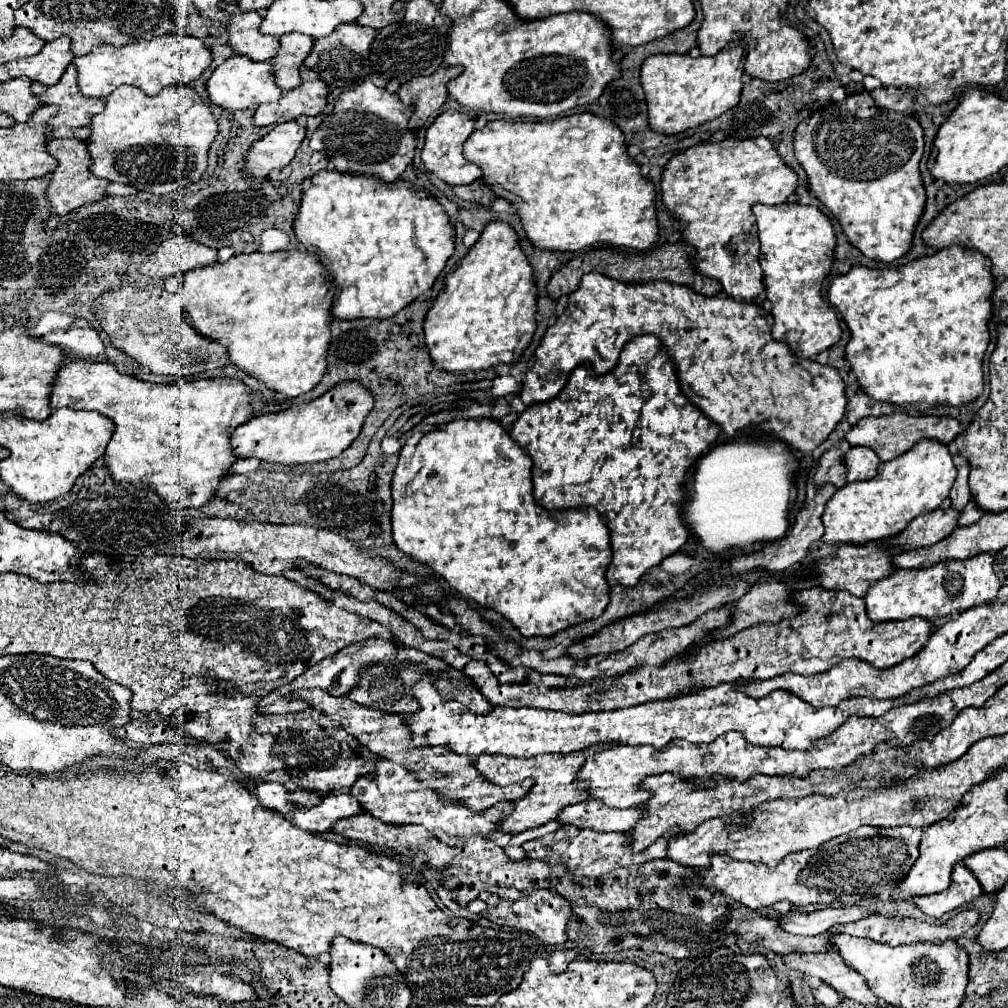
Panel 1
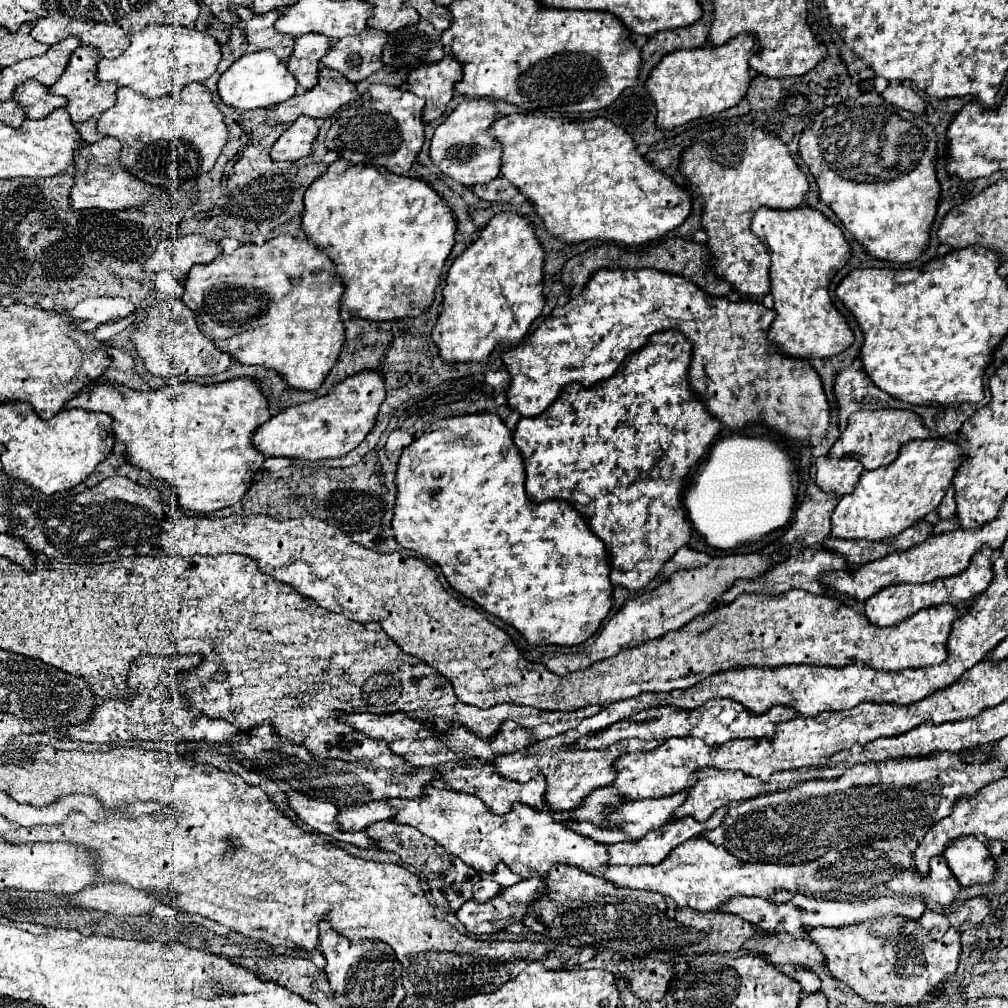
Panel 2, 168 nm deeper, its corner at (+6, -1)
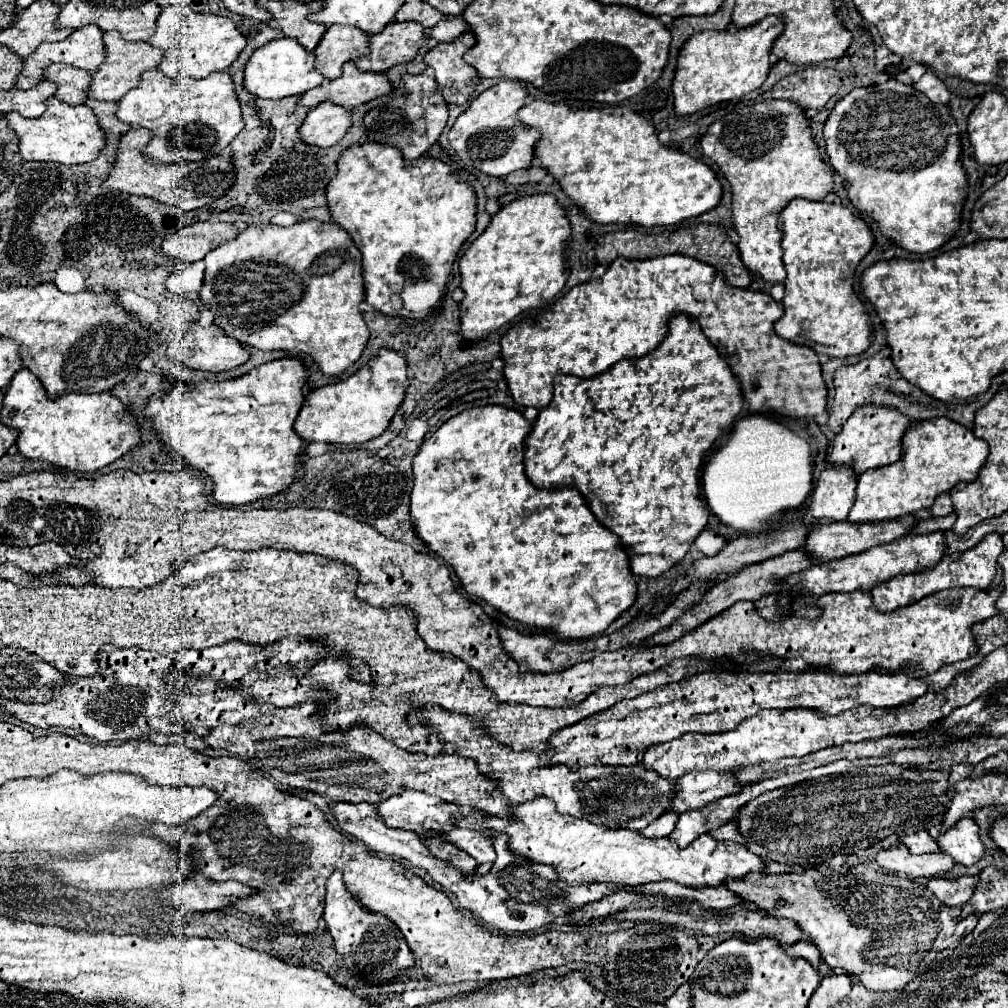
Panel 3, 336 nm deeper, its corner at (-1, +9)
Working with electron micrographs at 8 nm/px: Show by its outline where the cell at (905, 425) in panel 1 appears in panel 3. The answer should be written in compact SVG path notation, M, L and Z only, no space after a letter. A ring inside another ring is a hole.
M862 406L850 416L850 420L842 426L842 432L834 438L828 464L832 468L850 468L856 476L870 468L894 464L902 452L902 434L910 424L910 418L898 410L890 410L886 406Z

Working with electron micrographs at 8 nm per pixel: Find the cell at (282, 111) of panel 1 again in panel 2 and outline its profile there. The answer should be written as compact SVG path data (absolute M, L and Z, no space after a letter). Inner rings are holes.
M323 68L319 72L319 84L303 94L295 94L287 102L271 106L267 112L267 124L291 124L299 116L311 118L329 118L339 106L357 100L355 84L343 78L339 72L331 68Z

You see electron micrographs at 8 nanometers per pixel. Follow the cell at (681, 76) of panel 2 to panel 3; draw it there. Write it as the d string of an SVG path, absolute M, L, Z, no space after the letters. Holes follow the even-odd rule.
M768 16L754 26L738 32L700 32L694 34L678 56L678 68L672 82L676 114L700 112L718 102L734 100L760 88L770 72L770 52L774 40L784 32L784 22Z

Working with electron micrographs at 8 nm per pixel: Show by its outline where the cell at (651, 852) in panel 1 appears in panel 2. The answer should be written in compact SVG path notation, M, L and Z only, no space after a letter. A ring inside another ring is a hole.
M719 808L719 810L715 812L715 816L711 816L711 818L705 820L705 822L697 822L695 818L687 816L687 818L681 818L681 820L675 820L675 822L663 826L663 830L651 830L651 832L647 832L647 834L645 834L643 838L639 838L639 840L629 840L629 842L609 844L609 846L607 846L609 862L611 862L611 866L621 866L621 864L627 864L627 866L659 864L663 858L667 858L667 854L669 854L675 846L683 844L683 842L689 840L689 838L699 836L703 830L713 830L713 828L717 828L717 826L721 824L725 812L727 812L727 808Z

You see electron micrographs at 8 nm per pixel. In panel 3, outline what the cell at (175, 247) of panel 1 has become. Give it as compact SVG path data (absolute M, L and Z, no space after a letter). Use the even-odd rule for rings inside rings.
M198 222L186 226L162 242L162 252L186 262L202 260L210 250L236 238L236 226L228 222Z

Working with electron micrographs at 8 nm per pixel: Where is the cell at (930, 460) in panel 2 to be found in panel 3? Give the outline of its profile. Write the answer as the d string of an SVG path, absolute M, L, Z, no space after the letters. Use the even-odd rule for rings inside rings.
M934 418L914 422L902 436L902 456L898 462L868 470L858 478L856 502L848 514L848 522L882 522L930 508L942 492L952 490L958 482L974 482L988 458L988 444L974 436L966 426Z

